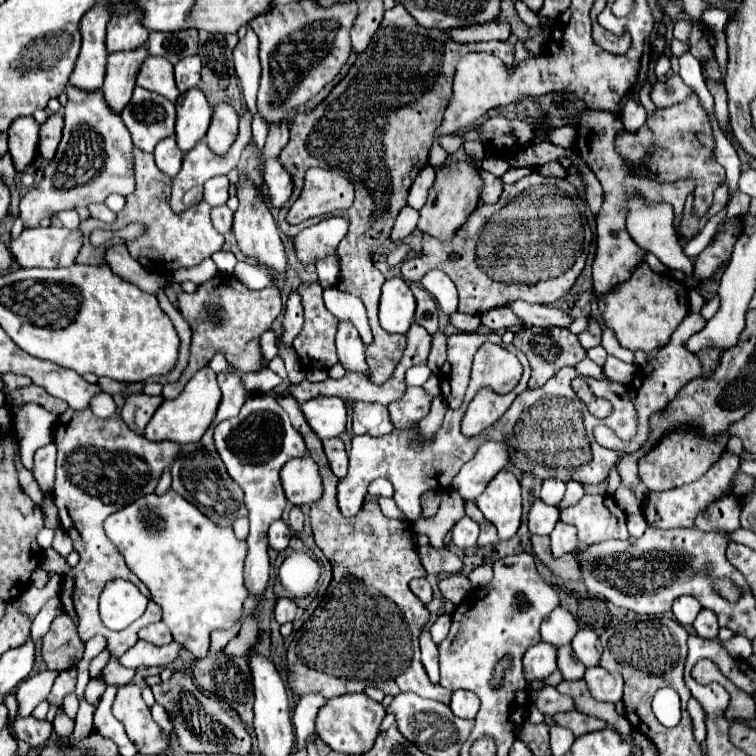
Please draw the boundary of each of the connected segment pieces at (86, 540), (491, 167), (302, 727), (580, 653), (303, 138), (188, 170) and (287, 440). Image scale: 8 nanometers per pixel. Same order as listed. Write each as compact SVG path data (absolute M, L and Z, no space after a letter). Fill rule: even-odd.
M67 409L65 413L61 413L55 425L55 445L57 445L57 477L53 487L53 501L59 509L59 519L63 529L67 529L69 537L75 543L73 549L81 555L81 561L63 577L63 587L61 587L63 611L73 619L77 635L83 643L87 643L95 635L103 635L107 639L109 661L101 671L105 683L127 685L133 679L135 669L123 667L119 663L119 657L137 643L139 639L137 631L141 627L161 621L161 607L149 599L147 611L123 631L109 631L101 623L97 607L99 607L99 595L107 581L117 577L129 579L139 587L143 595L149 597L147 587L127 569L121 553L115 551L115 545L105 535L103 521L117 509L123 509L125 503L131 503L137 497L143 497L145 493L153 493L163 469L173 463L179 445L173 441L147 441L143 435L133 433L121 417L97 419L93 417L91 409L83 411ZM109 421L117 421L121 427L119 435L113 439L107 439L101 433L101 427ZM87 423L97 423L97 429L87 431L85 427Z
M485 159L485 161L481 161L481 167L485 169L485 171L489 171L489 173L493 173L493 175L497 175L497 177L501 177L507 169L509 169L509 165L505 163L505 161L489 161L489 159Z
M307 693L301 697L299 705L293 711L293 725L295 725L295 737L297 737L297 751L303 749L305 739L309 735L315 733L315 717L317 717L317 709L325 703L325 699L321 695L315 693Z
M581 629L581 631L577 631L577 635L571 641L571 647L573 647L575 655L579 657L579 661L585 667L599 665L603 647L601 647L599 637L597 637L597 633L593 629Z
M397 3L393 9L385 11L385 17L377 33L373 35L369 49L361 53L361 57L357 57L347 77L335 85L329 97L313 109L315 113L299 111L293 117L291 139L279 155L281 165L293 177L291 199L297 199L297 195L301 195L305 173L309 167L321 167L335 173L345 171L345 177L349 177L355 187L353 205L347 209L351 227L337 247L337 253L341 257L341 277L337 281L337 289L357 295L367 307L375 341L373 345L365 347L365 359L373 383L383 383L391 377L395 365L403 357L405 337L387 333L377 319L377 303L385 277L373 265L371 257L375 249L379 249L389 239L395 217L407 203L413 179L427 165L427 155L433 145L435 131L443 121L443 111L451 97L457 61L465 53L485 51L503 59L507 67L513 67L513 45L513 37L505 43L491 41L481 45L457 45L455 41L449 41L443 31L419 27L409 11L401 3Z
M245 111L243 117L241 117L241 123L239 123L239 135L235 139L235 143L231 145L231 149L225 153L225 155L213 155L213 151L207 147L205 139L199 141L189 153L185 153L183 157L183 169L173 177L173 191L171 191L171 209L175 213L181 213L193 205L197 205L203 197L203 183L211 177L217 177L217 175L227 175L229 171L233 171L239 163L239 157L241 157L241 151L245 149L245 145L251 141L251 113Z
M249 395L237 417L221 421L215 427L215 447L227 467L227 473L245 493L243 501L249 509L251 523L247 537L249 553L245 559L245 587L251 597L261 601L269 583L271 569L267 529L275 519L281 517L287 505L287 497L279 481L279 471L289 459L307 455L307 447L301 433L291 427L289 415L271 395Z

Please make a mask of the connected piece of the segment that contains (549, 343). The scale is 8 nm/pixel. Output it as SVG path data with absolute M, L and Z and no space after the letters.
M523 327L515 333L513 345L517 349L521 349L529 363L531 363L531 379L529 379L529 389L539 389L543 387L559 369L563 369L565 365L577 365L579 361L583 361L587 357L587 351L583 351L577 335L573 335L569 329L565 327L553 327L553 329L545 329L545 327Z

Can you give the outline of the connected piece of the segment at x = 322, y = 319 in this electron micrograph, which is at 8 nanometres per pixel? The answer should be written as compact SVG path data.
M301 283L297 291L301 293L305 307L305 325L293 341L293 349L297 355L305 355L307 359L329 369L337 363L335 333L339 321L325 309L321 297L323 287L319 283Z

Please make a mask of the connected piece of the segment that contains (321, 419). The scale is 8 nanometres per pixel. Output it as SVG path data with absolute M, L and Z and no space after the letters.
M317 395L301 405L301 411L309 427L317 433L319 439L339 437L345 431L347 407L339 397Z

